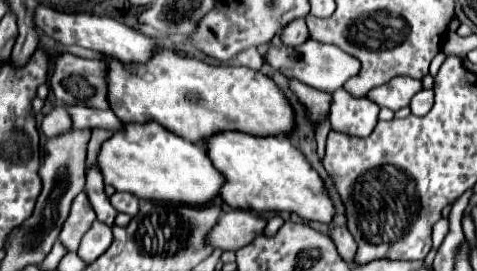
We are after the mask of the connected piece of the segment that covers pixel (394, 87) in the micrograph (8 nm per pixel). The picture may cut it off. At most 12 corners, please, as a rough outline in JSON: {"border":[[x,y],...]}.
{"border":[[397,76],[367,98],[397,112],[409,106],[421,80]]}

